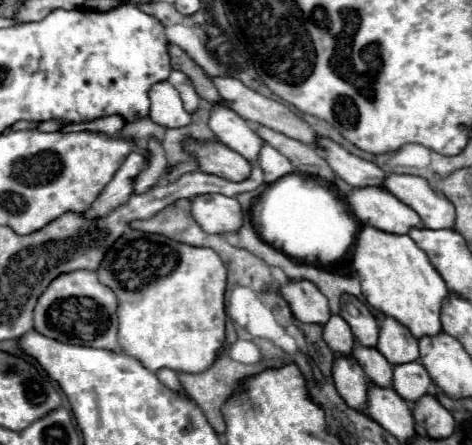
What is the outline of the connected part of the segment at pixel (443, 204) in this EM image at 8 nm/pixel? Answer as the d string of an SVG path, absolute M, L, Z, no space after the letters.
M387 174L383 180L383 188L391 190L401 202L407 202L419 216L423 226L427 228L453 228L455 208L453 204L439 192L435 192L425 178L411 174Z

